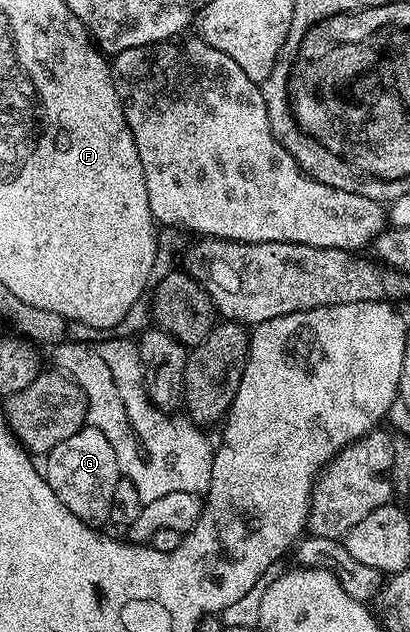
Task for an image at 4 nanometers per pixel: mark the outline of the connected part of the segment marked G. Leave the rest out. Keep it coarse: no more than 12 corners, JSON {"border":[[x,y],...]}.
{"border":[[89,424],[51,447],[44,473],[77,518],[109,508],[120,467]]}

